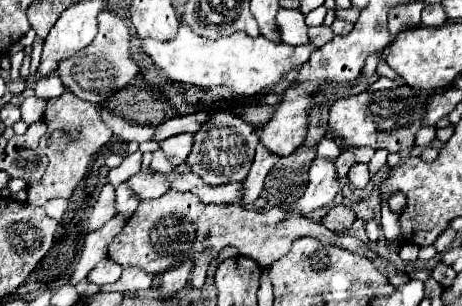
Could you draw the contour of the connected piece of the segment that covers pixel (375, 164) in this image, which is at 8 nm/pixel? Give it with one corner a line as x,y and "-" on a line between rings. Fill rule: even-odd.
385,149
375,151
373,159
369,161
369,173
371,173
371,175
375,175
375,173
377,173
385,163
387,163
387,155
389,155
389,151
385,151

